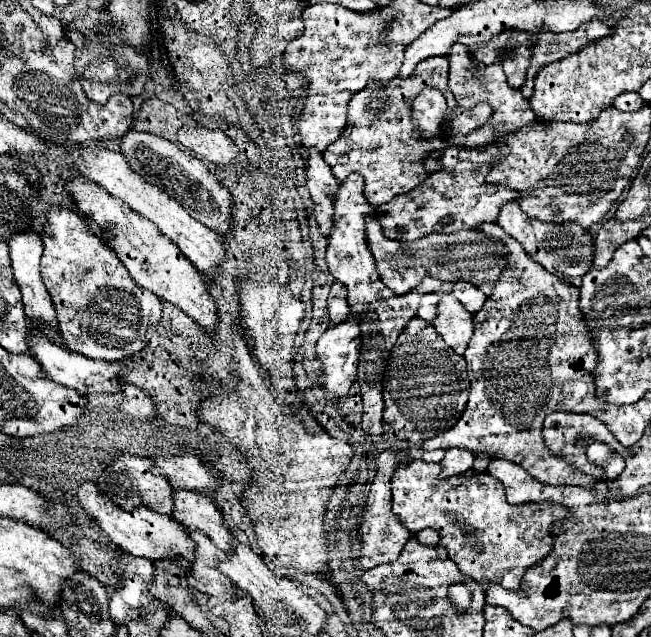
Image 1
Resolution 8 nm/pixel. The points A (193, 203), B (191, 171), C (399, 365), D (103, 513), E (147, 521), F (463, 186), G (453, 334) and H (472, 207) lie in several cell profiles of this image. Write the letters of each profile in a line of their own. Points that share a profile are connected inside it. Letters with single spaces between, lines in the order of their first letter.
A B
C
D E
F H
G

